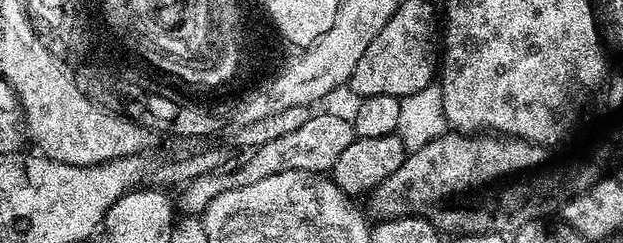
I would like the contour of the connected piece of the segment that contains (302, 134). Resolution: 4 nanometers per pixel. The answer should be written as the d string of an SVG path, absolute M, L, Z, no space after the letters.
M322 112L319 116L318 113L312 114L308 122L304 122L304 126L253 149L247 155L250 157L243 162L242 168L236 169L235 172L226 172L227 170L210 172L185 184L176 196L177 211L186 216L198 216L208 206L208 202L216 198L216 194L224 194L224 190L240 186L252 186L252 182L272 178L272 174L284 174L284 170L329 173L334 167L336 158L340 158L340 154L344 154L344 150L348 150L348 146L352 146L355 139L354 125L347 117L345 120L334 112Z

